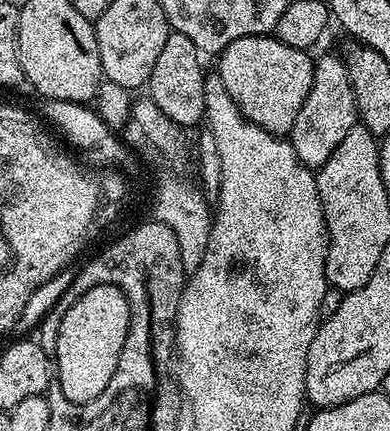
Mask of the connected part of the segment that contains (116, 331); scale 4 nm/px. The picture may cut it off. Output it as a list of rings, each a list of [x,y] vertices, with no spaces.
[[[98,285],[90,288],[70,309],[63,311],[60,332],[57,334],[57,352],[54,355],[56,382],[72,403],[88,403],[107,387],[112,378],[120,352],[129,329],[129,304],[127,296],[114,285]]]

